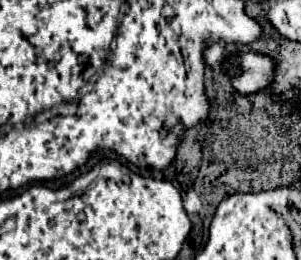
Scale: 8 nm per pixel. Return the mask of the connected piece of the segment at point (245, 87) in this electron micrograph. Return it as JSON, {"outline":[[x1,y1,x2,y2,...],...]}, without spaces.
{"outline":[[251,50,227,54,221,62,221,72,231,76,231,86,237,94,249,96,271,88,275,76,275,62,271,56]]}

